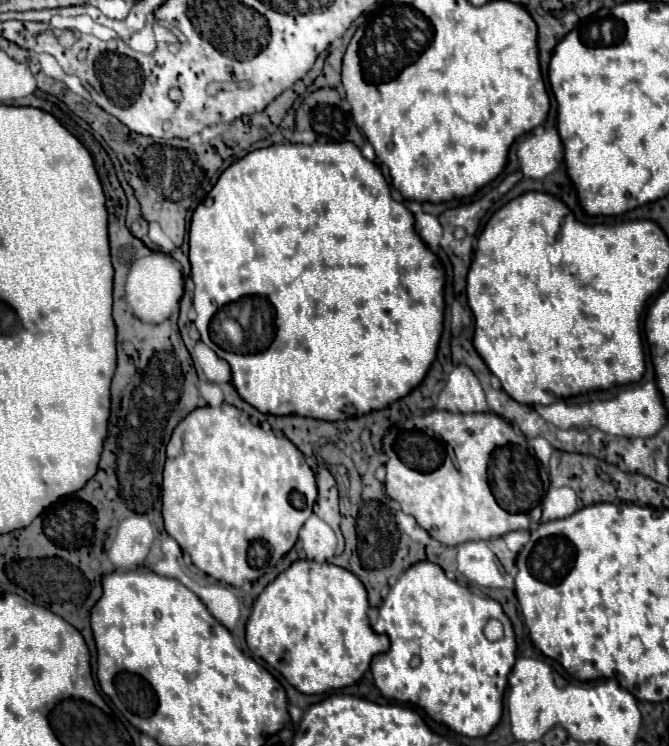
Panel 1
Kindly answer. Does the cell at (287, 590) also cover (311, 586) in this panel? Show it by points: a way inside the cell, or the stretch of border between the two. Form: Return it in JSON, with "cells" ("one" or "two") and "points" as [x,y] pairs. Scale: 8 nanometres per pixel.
{"cells":"one","points":[[318,606],[316,595]]}

